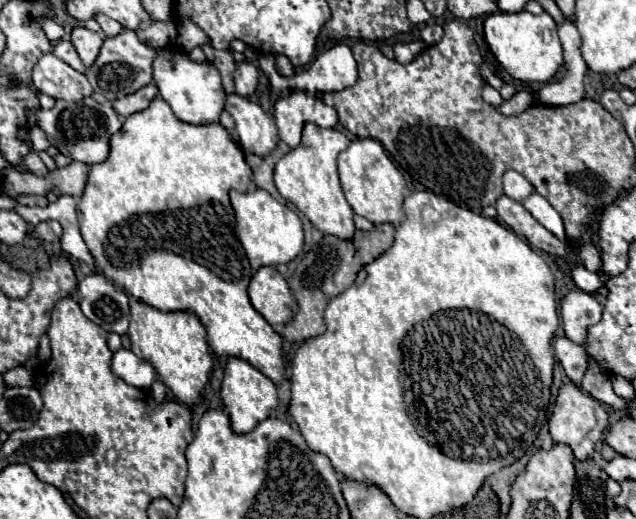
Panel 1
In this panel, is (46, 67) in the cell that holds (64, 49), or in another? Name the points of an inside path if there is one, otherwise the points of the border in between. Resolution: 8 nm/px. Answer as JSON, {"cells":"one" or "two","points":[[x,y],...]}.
{"cells":"two","points":[[52,52],[56,57],[68,63],[72,69],[85,74]]}

